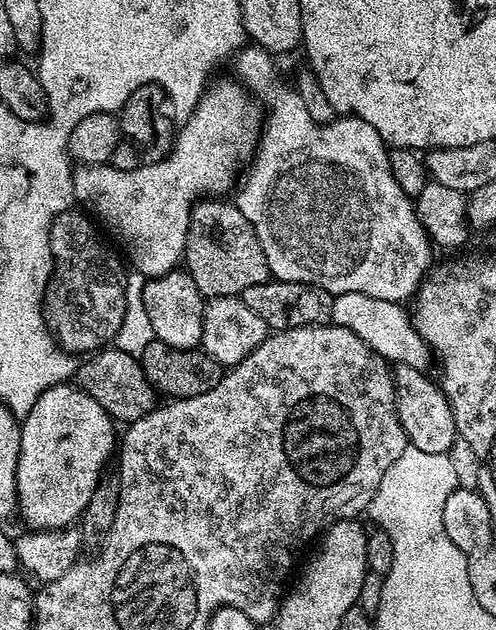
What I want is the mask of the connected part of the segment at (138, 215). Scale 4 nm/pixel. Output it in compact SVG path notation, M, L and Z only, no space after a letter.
M235 80L232 81L220 81L215 85L215 83L209 84L207 88L205 88L204 93L200 96L200 102L196 104L196 109L194 112L190 114L189 117L186 118L179 126L178 132L175 134L174 140L172 142L172 148L168 150L168 155L163 157L160 161L150 161L147 163L140 163L136 166L135 169L132 170L119 170L118 167L114 167L110 164L107 165L82 165L77 164L72 171L72 196L75 198L77 202L80 201L85 210L105 230L109 229L110 232L113 233L114 236L120 240L120 245L124 248L123 256L126 258L128 256L127 264L137 269L138 272L141 273L141 278L147 279L150 277L157 277L158 275L164 275L169 273L170 270L177 268L181 264L182 258L184 256L184 247L187 244L187 229L188 225L191 222L191 213L192 208L199 202L201 199L220 199L225 195L231 194L233 192L234 186L238 181L238 173L236 177L236 168L239 167L240 164L243 166L245 163L251 162L255 151L256 151L256 142L258 140L257 130L254 128L252 130L252 107L250 105L250 101L246 97L240 97L240 93L242 94L242 89L239 84Z

